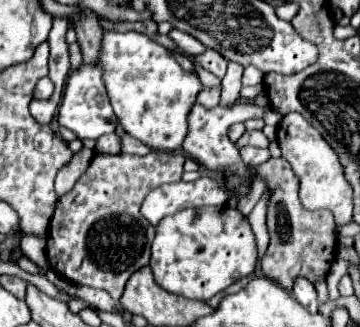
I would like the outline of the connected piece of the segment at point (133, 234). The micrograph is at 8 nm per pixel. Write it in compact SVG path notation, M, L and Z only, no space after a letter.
M96 152L88 164L88 170L78 178L74 188L58 198L52 224L48 230L48 262L52 270L74 284L106 290L114 300L120 300L128 278L144 268L150 260L150 244L154 238L154 226L140 214L140 204L146 194L162 184L178 182L184 172L186 156L182 152L158 152L148 156L134 154L102 154Z

